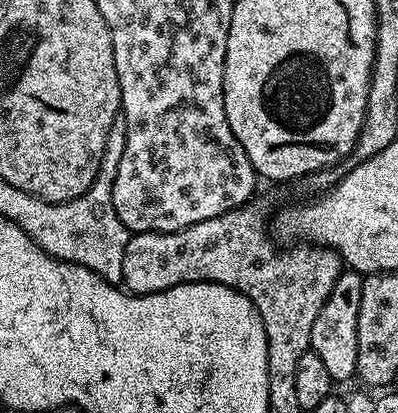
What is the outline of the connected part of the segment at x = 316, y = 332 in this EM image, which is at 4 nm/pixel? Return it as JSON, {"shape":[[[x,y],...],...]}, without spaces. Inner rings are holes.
{"shape":[[[351,270],[341,271],[334,282],[318,318],[314,318],[314,330],[310,330],[312,339],[310,350],[322,358],[330,378],[334,382],[353,379],[358,366],[358,310],[362,306],[362,286],[364,276]]]}

